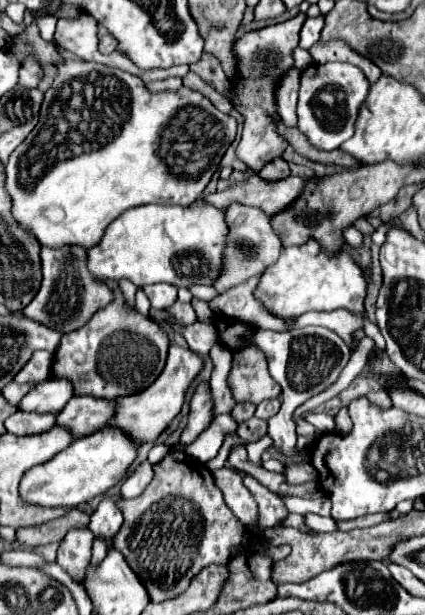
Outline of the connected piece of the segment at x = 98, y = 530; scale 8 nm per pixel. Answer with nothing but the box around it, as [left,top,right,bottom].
[88,497,122,551]

